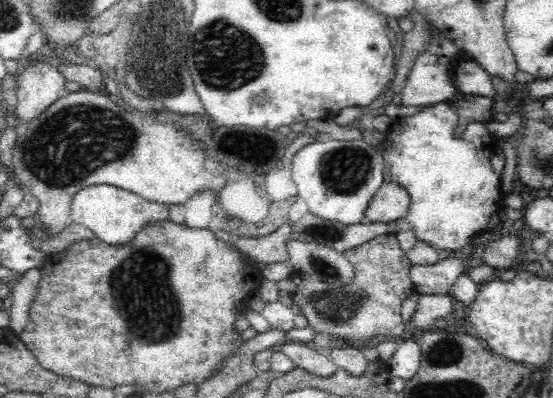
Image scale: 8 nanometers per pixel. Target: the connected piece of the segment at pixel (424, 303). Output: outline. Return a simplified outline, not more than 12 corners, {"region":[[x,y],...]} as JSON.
{"region":[[420,294],[407,334],[453,312],[451,295]]}

